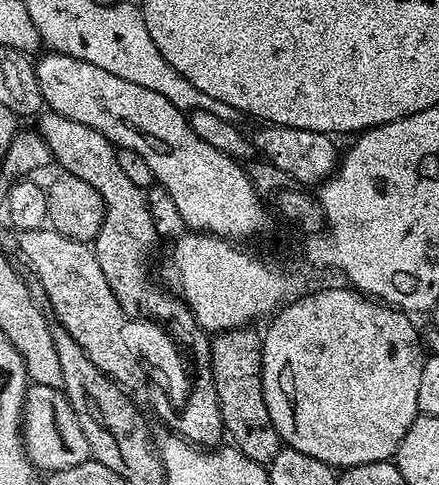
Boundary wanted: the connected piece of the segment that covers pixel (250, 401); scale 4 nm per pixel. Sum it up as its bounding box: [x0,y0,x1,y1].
[211,327,283,466]

